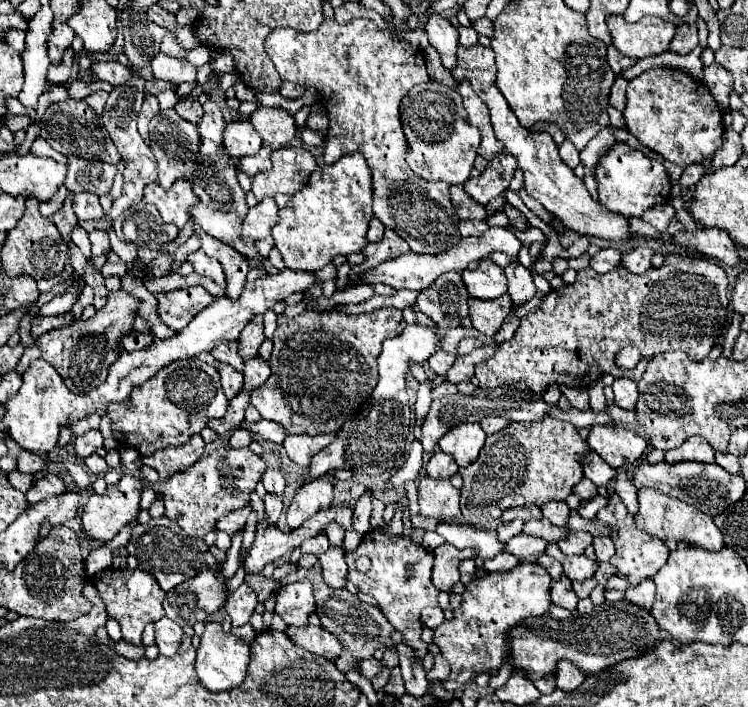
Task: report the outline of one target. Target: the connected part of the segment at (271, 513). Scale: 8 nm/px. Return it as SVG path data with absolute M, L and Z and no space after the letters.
M267 493L267 495L265 495L265 513L267 513L271 525L277 523L281 511L283 511L283 501L281 501L281 497L275 495L275 493Z

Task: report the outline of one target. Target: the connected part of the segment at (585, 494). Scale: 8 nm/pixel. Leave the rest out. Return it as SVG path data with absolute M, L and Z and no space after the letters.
M583 479L581 483L577 483L573 487L573 495L577 495L581 501L589 501L591 497L597 495L597 487L593 483L589 483L589 479Z

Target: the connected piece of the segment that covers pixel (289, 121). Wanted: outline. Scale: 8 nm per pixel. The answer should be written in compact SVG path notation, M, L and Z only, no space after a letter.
M257 107L251 113L249 123L257 129L261 139L271 145L271 149L285 147L297 133L297 125L285 109Z

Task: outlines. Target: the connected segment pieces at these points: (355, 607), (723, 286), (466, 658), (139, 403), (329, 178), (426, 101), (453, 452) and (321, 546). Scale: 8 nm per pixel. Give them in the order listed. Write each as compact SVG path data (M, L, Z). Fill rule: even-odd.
M319 561L311 569L307 569L307 571L298 569L289 573L283 581L275 581L273 577L265 577L261 573L257 573L257 575L255 573L247 573L245 575L245 583L257 593L259 603L263 603L265 599L269 599L273 593L277 593L287 583L293 583L293 581L301 581L303 579L307 579L307 581L313 583L313 593L315 593L315 603L317 603L317 611L315 613L321 619L321 627L327 629L327 631L331 631L331 633L335 633L335 637L343 643L343 655L339 655L339 659L335 661L335 665L339 667L339 671L347 673L351 669L357 669L357 665L363 659L369 659L377 649L385 647L385 641L395 633L395 627L387 621L387 617L381 613L379 607L373 607L369 603L363 603L347 587L341 587L341 589L327 587L327 583L323 583L323 575L321 575Z
M669 253L661 267L665 269L659 273L657 279L653 279L649 273L633 275L623 265L603 275L595 273L593 269L579 271L573 285L563 285L561 289L553 289L549 295L545 295L541 305L521 319L521 325L517 327L511 341L503 341L501 345L497 345L495 355L475 367L479 387L493 389L523 381L531 391L543 395L545 389L553 383L589 389L603 373L639 381L649 357L665 351L683 351L695 361L705 359L729 325L727 275L715 261L681 253ZM627 345L637 345L643 359L633 369L619 369L615 365L615 357Z
M531 561L519 563L507 573L487 573L485 577L475 577L463 593L463 605L453 611L453 619L435 629L433 641L451 665L451 675L443 681L443 687L447 691L459 691L479 673L497 671L503 665L503 655L507 655L507 631L511 631L515 623L521 623L521 619L543 615L551 605L549 593L549 573L539 563Z
M185 359L169 363L159 375L143 383L143 387L135 387L129 401L111 403L107 417L111 419L113 437L121 445L137 447L141 455L151 455L157 449L187 443L189 437L199 433L211 419L223 417L227 405L229 401L221 389L217 369L199 359Z
M355 151L355 153L343 155L333 165L325 165L325 167L315 169L311 173L311 179L303 185L303 189L299 189L289 199L287 207L279 211L279 223L275 223L275 227L271 227L271 235L275 239L275 247L281 251L283 261L289 269L293 269L293 271L299 271L299 269L319 271L321 267L331 263L333 257L357 253L365 247L371 217L373 217L373 211L371 211L371 171L369 171L363 155L359 155L359 151Z
M433 79L413 87L401 101L401 123L409 143L407 163L413 173L425 181L445 181L449 185L463 185L469 179L481 135L477 127L467 123L467 113L457 89Z
M463 423L453 427L443 439L439 439L441 451L449 453L459 467L467 467L479 455L479 449L485 443L485 433L479 423Z
M319 533L319 535L311 537L311 539L307 539L307 541L301 545L301 551L303 551L303 553L321 555L323 551L327 551L327 547L329 547L329 539L327 539L327 535L325 535L325 533Z

